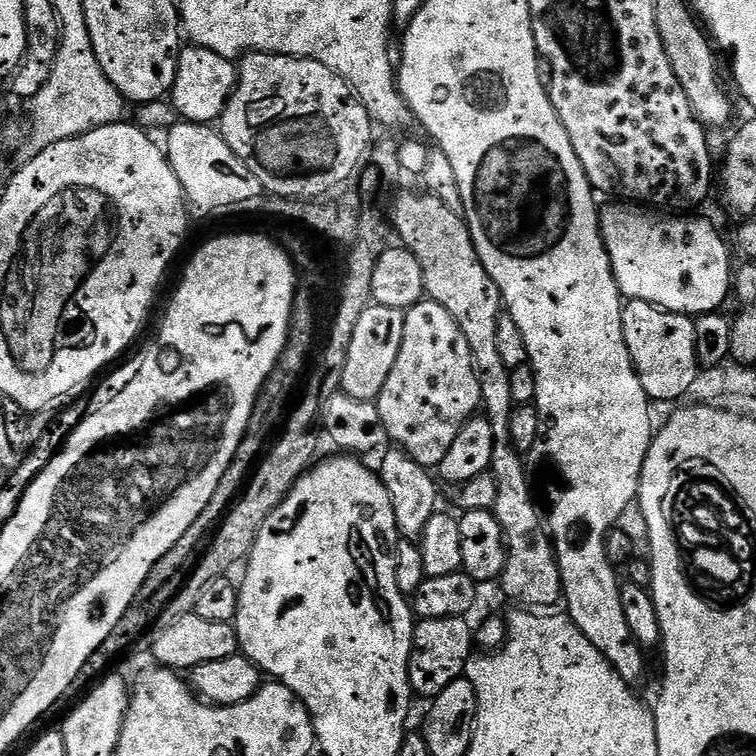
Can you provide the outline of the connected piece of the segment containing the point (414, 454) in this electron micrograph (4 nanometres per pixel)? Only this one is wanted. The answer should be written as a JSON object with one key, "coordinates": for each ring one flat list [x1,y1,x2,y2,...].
{"coordinates":[[425,298,407,309,404,317,406,330,402,330,402,350,398,350,394,370,390,370,390,378,386,378,386,386,382,386,380,396,374,403,389,441,395,447,404,448,406,454,410,454,414,462,423,468,436,470,442,458,446,458,446,450,450,450,454,438,458,438,458,430,462,430,462,426,477,415,482,404,480,383,470,346,446,306,438,306,438,302]]}

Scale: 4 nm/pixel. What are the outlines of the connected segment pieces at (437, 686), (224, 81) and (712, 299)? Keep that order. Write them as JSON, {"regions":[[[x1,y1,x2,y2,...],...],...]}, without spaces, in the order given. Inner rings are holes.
{"regions":[[[463,616,454,618,434,618,433,620,420,620,412,633,412,653,408,663,408,681,412,683,412,691,417,697,428,696,435,698,456,679,465,675,469,660,474,655,474,628]],[[184,46,180,49,180,56,176,60,176,77,172,83,170,101,176,107,181,121,189,124,215,125,219,121,228,99,236,89,238,68,229,57,214,54,214,50]],[[612,202,600,214,600,233,620,287,621,297,655,304,668,312,682,312,697,317,717,311,727,296,734,275,734,264,728,261,728,248,720,232,708,220,695,220,692,214,657,214,628,202]]]}

